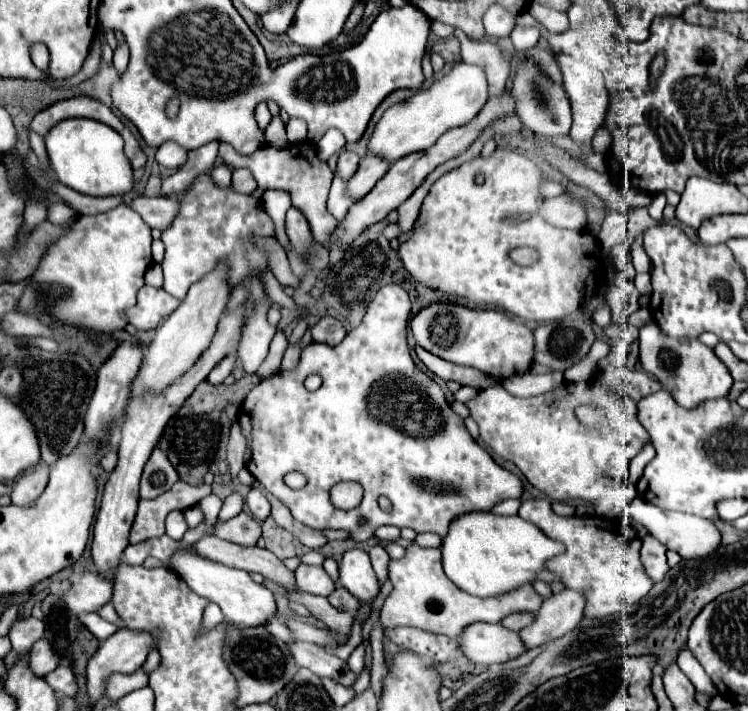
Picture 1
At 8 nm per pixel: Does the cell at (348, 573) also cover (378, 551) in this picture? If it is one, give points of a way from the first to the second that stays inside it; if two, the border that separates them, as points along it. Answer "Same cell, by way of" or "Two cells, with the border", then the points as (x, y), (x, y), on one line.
Two cells, with the border (368, 551), (373, 568), (375, 569), (376, 575), (378, 576), (381, 585)

